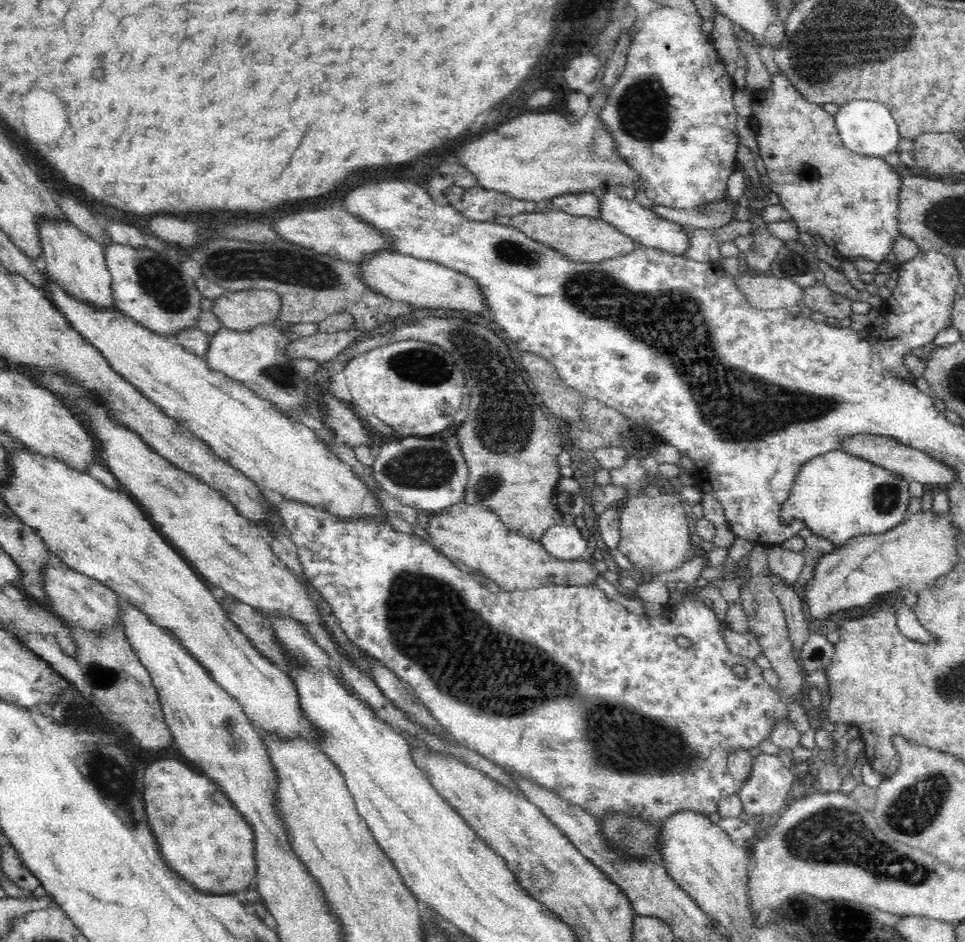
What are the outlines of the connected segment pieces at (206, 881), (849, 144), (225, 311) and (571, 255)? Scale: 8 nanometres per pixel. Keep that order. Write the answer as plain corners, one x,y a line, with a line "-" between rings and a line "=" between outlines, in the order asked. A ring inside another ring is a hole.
176,758
158,760
144,774
144,806
162,858
186,882
202,892
240,896
255,885
254,831
213,780
=
866,100
851,101
846,105
840,105
834,116
838,135
848,150
864,158
884,158
888,154
898,152
897,148
901,138
899,128
890,110
884,104
=
246,289
226,291
213,299
212,312
224,327
242,331
258,324
274,322
280,316
282,301
272,290
=
534,212
523,213
511,217
511,225
520,230
528,238
545,244
565,254
566,258
574,262
597,263
608,259
624,256
634,250
636,242
623,232
611,226
601,218
576,217
564,212

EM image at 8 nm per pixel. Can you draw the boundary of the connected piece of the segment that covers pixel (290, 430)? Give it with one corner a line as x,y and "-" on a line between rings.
46,268
44,273
46,273
46,287
48,287
48,292
45,293
49,299
70,321
74,330
77,330
88,343
104,355
111,368
157,404
164,414
201,438
218,456
244,473
256,485
262,489
274,490
286,500
321,507
328,514
333,514
341,520
356,522
358,518
365,518
367,522
390,524
382,499
374,491
367,489
366,484
352,471
352,467
336,457
336,454
326,447
309,426
290,419
276,409
269,400
260,398
245,383
210,369
205,357
188,352
176,342
173,336
153,332
138,324
133,318
122,314
116,307
95,308
83,300
78,300
57,286

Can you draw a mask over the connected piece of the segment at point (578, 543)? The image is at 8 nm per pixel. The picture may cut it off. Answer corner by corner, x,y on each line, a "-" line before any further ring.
554,525
540,538
543,548
553,557
560,560
578,560
587,556
589,541
580,531
580,525

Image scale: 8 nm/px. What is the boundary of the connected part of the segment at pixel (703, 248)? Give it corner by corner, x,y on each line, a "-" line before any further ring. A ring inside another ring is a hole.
746,218
735,219
732,224
716,229
695,229
690,236
688,250
682,256
698,262
716,262
720,258
720,244
736,240
752,232
752,224

